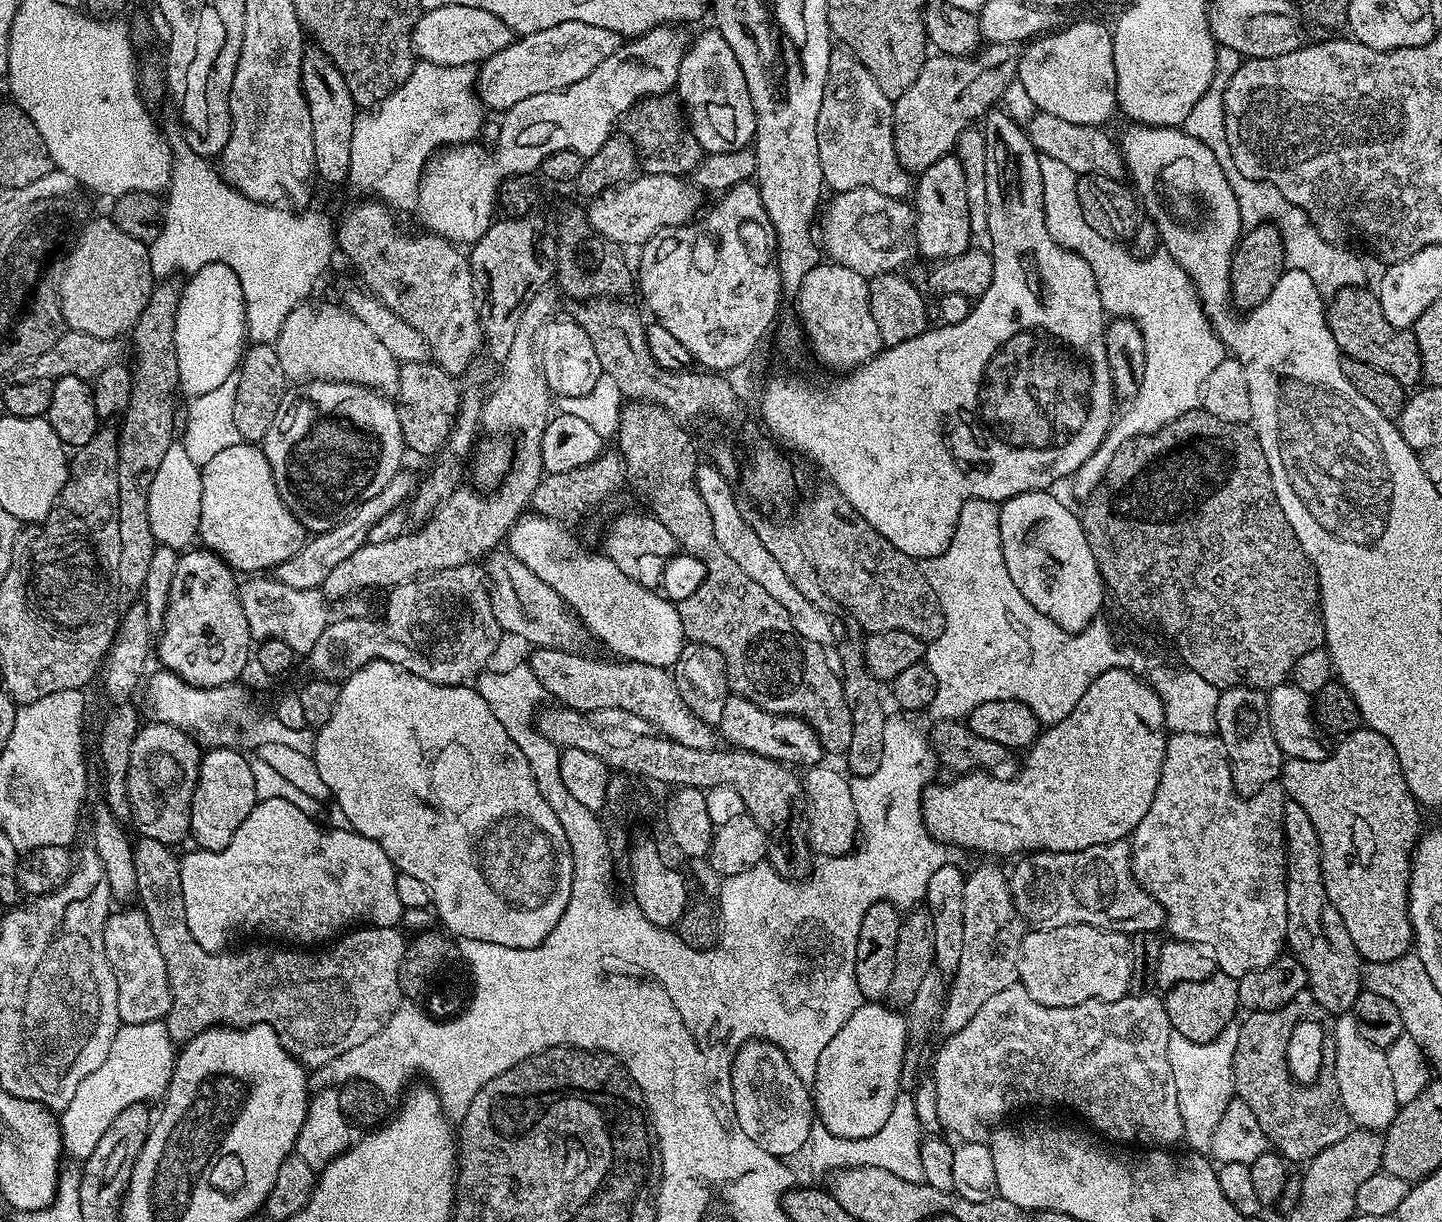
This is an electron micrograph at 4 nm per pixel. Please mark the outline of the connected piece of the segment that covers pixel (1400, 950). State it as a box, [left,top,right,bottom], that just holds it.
[1278,726,1422,965]

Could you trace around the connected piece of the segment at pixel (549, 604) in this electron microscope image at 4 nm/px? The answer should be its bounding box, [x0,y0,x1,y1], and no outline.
[486,551,576,649]

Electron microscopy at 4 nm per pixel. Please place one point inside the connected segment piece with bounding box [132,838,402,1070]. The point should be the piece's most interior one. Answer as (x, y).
(319, 1004)

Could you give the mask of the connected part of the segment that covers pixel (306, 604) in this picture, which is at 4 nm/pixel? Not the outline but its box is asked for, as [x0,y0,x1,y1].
[239,578,330,654]

